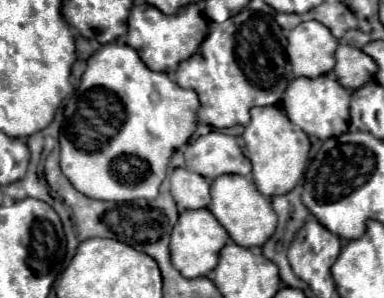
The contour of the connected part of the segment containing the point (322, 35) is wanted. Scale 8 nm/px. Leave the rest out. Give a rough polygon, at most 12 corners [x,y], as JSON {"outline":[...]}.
{"outline":[[318,21],[288,33],[296,77],[334,67],[338,39]]}

